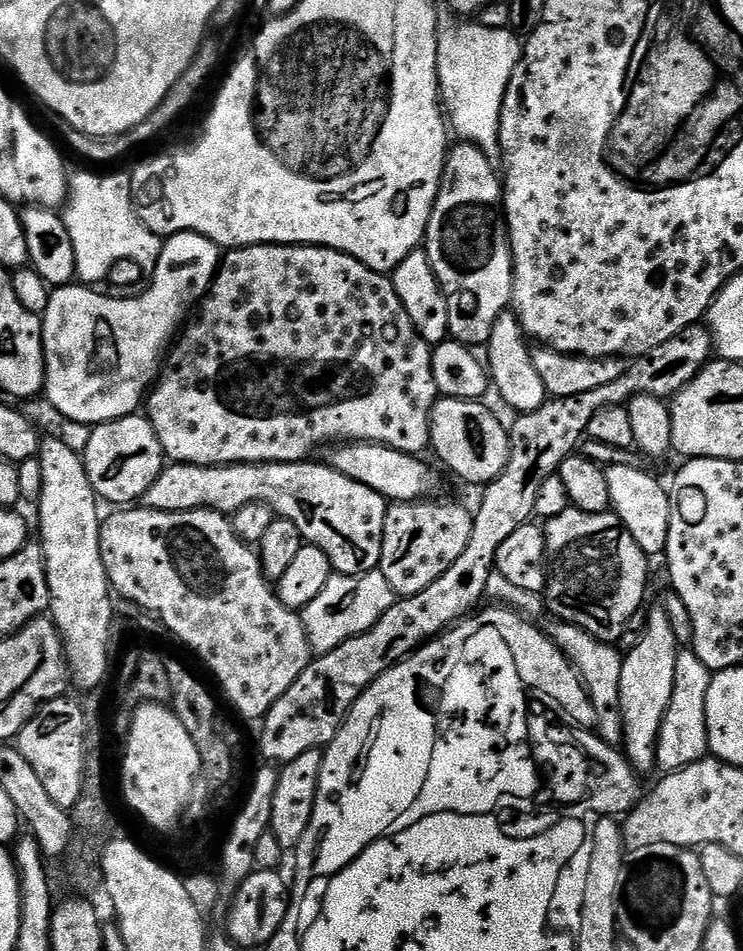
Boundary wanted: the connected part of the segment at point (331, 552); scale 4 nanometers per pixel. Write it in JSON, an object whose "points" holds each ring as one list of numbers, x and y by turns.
{"points":[[301,462,299,464,215,464,214,466,202,466,201,464,178,464,169,463,158,474,158,478,154,478,152,485,144,491,142,500,149,508,153,508,156,512,193,512,194,510,210,509,211,512,222,512,231,514,238,511,242,506,247,504,265,504,272,508,273,513,281,520,289,520,294,522,294,526,298,526,300,537,305,542,318,546,318,550,322,550,322,554,326,554,326,558,330,558,333,569,342,576,368,576,375,573,380,567,380,559,382,558,382,538,384,537,384,523,386,522,386,514,388,513,389,501,380,496,374,490,370,490,370,486,362,486,362,482,354,482,350,478,346,478,335,468,324,464,312,464,313,462]]}

